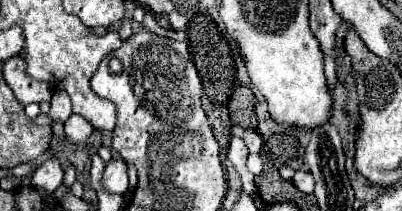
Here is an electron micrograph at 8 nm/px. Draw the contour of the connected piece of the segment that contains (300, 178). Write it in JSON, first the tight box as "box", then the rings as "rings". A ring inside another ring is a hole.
{"box":[294,172,314,194],"rings":[[[296,172],[294,174],[294,184],[304,194],[312,194],[314,192],[314,182],[312,182],[312,176],[308,172]]]}

